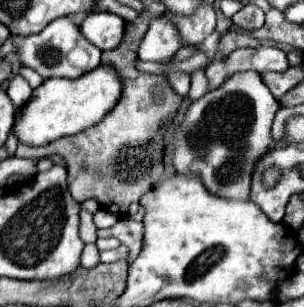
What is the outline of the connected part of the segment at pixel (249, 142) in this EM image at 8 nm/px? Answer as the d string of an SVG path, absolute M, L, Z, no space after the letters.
M257 71L231 75L221 87L197 99L175 133L173 165L181 175L195 175L205 189L225 199L249 199L255 163L279 143L271 137L271 125L279 101L271 95Z

